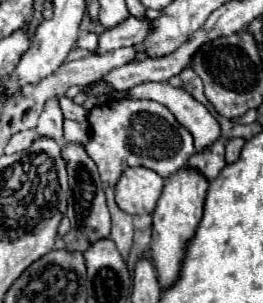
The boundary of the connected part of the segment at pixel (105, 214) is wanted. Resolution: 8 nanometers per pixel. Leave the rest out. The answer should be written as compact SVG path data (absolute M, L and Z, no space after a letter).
M65 145L63 147L63 157L69 161L67 173L69 173L69 191L67 191L67 217L71 221L71 233L63 235L65 249L69 253L85 253L93 241L101 241L101 237L109 237L109 209L105 205L105 193L103 193L103 183L99 179L95 163L89 159L85 153L85 147L81 145Z

